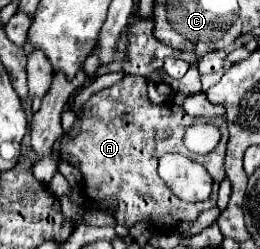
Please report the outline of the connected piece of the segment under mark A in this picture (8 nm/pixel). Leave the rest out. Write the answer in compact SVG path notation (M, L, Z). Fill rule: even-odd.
M123 76L117 84L103 88L101 92L93 94L85 108L83 108L83 116L81 116L81 134L75 138L69 138L65 142L61 142L59 146L59 154L63 160L67 160L69 164L77 166L83 172L83 184L85 184L85 196L89 200L101 200L105 196L115 196L117 198L117 212L115 212L115 222L121 226L133 226L135 222L159 222L165 230L175 230L179 222L193 222L203 210L215 208L217 202L217 192L219 192L219 184L225 178L225 146L229 140L229 132L227 132L227 122L225 116L223 118L209 118L209 121L203 118L193 118L189 116L179 104L175 102L165 102L165 104L151 104L147 98L147 80L143 76ZM208 123L217 126L221 130L221 140L219 144L213 148L213 152L205 154L205 156L197 156L191 154L185 144L183 144L183 136L187 126L195 126L195 124ZM165 152L179 152L185 154L189 158L193 158L195 162L203 164L205 170L211 174L213 178L213 192L209 196L209 200L201 202L201 204L185 204L183 200L177 200L171 192L169 186L161 180L161 176L157 174L157 160L159 156L163 156Z

